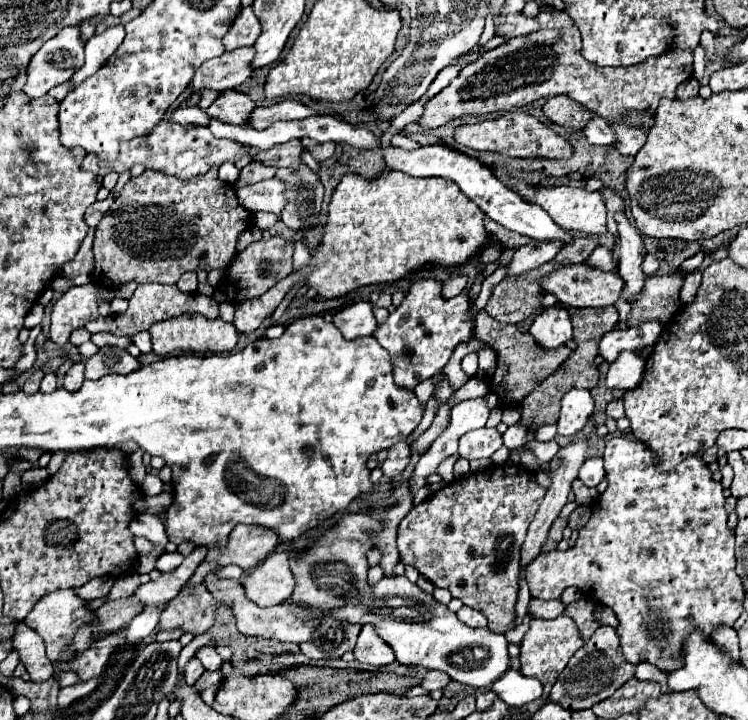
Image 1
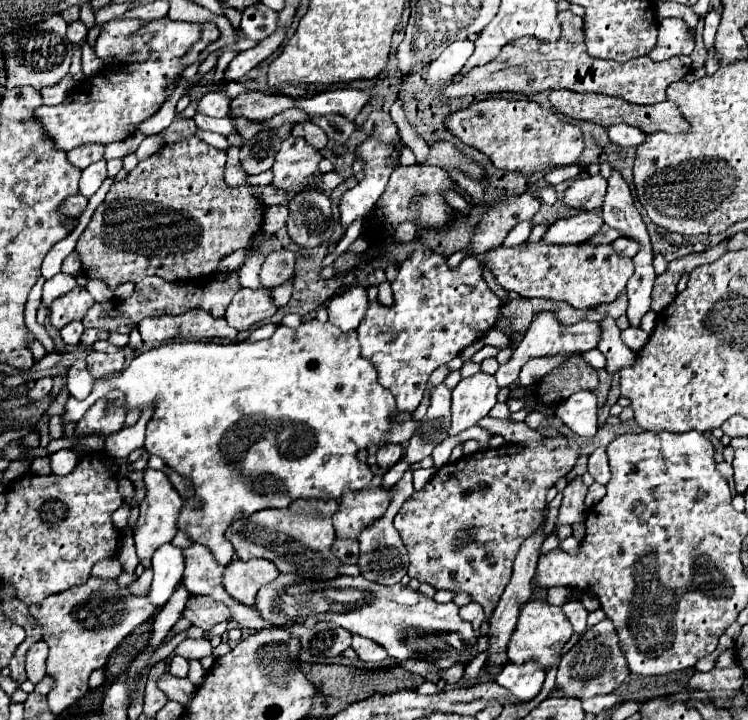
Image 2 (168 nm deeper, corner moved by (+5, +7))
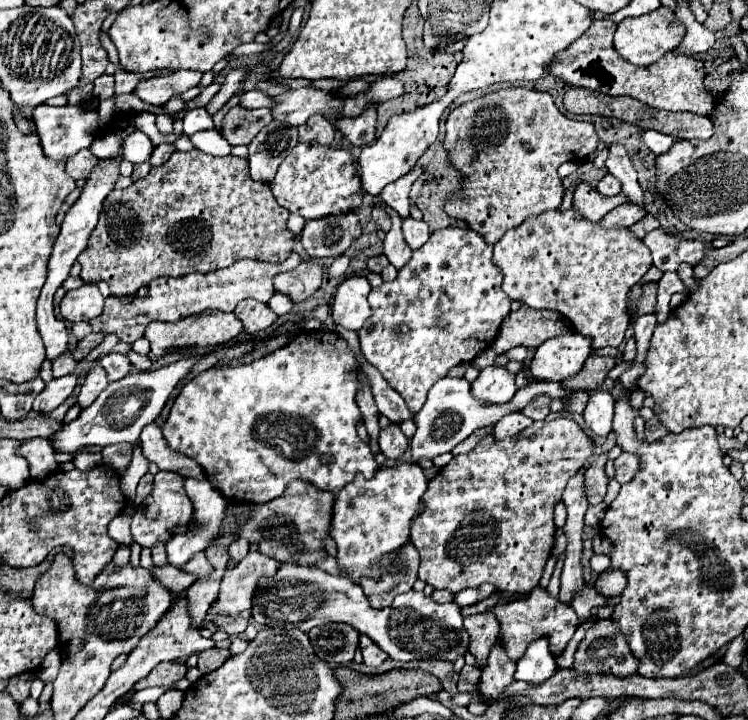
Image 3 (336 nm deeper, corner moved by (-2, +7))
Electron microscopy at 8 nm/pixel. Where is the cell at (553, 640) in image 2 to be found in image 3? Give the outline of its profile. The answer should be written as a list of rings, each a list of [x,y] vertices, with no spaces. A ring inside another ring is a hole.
[[[513,600],[513,602],[501,602],[493,608],[493,614],[497,616],[497,620],[501,622],[501,640],[503,640],[503,646],[509,654],[509,658],[513,660],[519,660],[527,646],[539,638],[547,638],[549,640],[549,650],[553,656],[559,656],[567,642],[571,640],[571,636],[575,634],[577,630],[577,624],[579,624],[579,618],[575,614],[575,610],[569,606],[569,604],[563,604],[559,602],[551,614],[547,616],[531,616],[529,612],[525,612],[525,600]]]

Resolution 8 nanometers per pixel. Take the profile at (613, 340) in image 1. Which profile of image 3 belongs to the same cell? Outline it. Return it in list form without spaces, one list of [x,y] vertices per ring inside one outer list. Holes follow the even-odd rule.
[[[567,332],[557,338],[545,340],[537,346],[529,362],[529,372],[535,380],[563,380],[577,374],[589,358],[591,338],[579,332]]]

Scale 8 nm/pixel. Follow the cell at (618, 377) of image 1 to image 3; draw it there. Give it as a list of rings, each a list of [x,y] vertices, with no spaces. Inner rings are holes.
[[[551,210],[527,218],[521,226],[509,230],[493,246],[493,262],[503,274],[503,292],[507,292],[511,300],[519,300],[535,308],[553,308],[561,312],[569,318],[579,334],[593,338],[593,348],[619,348],[629,322],[625,298],[631,286],[637,284],[653,264],[647,246],[627,228],[603,230],[599,224],[579,218],[573,210]]]

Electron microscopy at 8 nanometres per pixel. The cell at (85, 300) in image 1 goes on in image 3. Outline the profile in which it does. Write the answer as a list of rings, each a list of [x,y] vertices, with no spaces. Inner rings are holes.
[[[83,284],[81,288],[69,290],[59,304],[61,316],[69,322],[93,320],[103,312],[103,296],[95,284]]]

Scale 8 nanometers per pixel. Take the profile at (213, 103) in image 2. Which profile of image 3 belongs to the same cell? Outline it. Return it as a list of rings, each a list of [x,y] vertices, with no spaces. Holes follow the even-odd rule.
[[[251,90],[251,92],[241,92],[239,94],[239,106],[243,108],[271,108],[273,106],[273,100],[267,96],[267,94],[261,94],[259,90]]]

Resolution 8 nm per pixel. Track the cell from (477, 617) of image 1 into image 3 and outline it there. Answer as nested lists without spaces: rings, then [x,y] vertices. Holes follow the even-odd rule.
[[[485,610],[481,614],[465,616],[463,624],[471,636],[469,652],[477,656],[479,666],[485,666],[487,654],[499,636],[499,620],[495,618],[495,614],[491,610]]]

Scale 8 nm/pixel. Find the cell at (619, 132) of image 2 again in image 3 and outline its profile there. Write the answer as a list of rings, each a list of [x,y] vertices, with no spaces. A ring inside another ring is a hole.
[[[645,130],[645,132],[641,132],[641,140],[643,140],[643,144],[645,144],[651,152],[655,152],[655,154],[667,152],[667,150],[671,148],[671,144],[675,142],[675,138],[667,136],[667,134],[661,134],[661,132],[657,132],[657,130]]]

